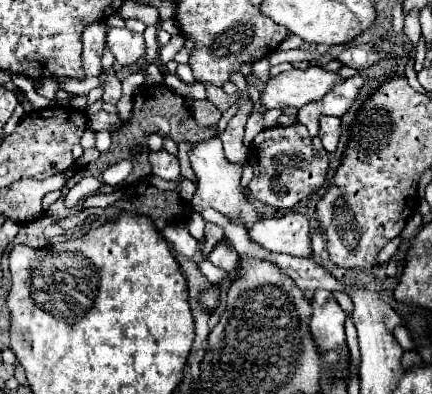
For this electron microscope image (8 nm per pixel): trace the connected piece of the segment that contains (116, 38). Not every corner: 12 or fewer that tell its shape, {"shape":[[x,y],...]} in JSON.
{"shape":[[109,28],[107,44],[123,66],[145,56],[143,34]]}

